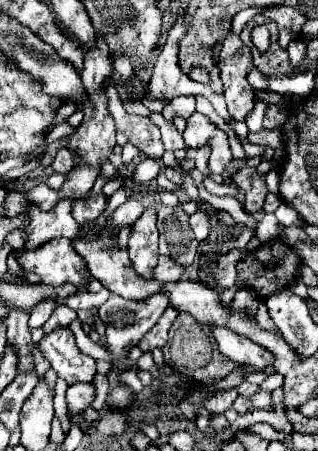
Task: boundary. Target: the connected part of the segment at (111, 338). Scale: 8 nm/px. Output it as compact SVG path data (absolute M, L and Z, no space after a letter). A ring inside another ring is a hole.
M157 291L145 303L143 301L127 301L117 295L111 295L99 309L99 319L105 323L105 329L107 329L105 331L107 349L115 357L125 357L129 353L129 349L135 347L141 341L141 337L159 321L159 317L163 315L163 311L167 307L169 307L169 297L165 295L165 291Z

